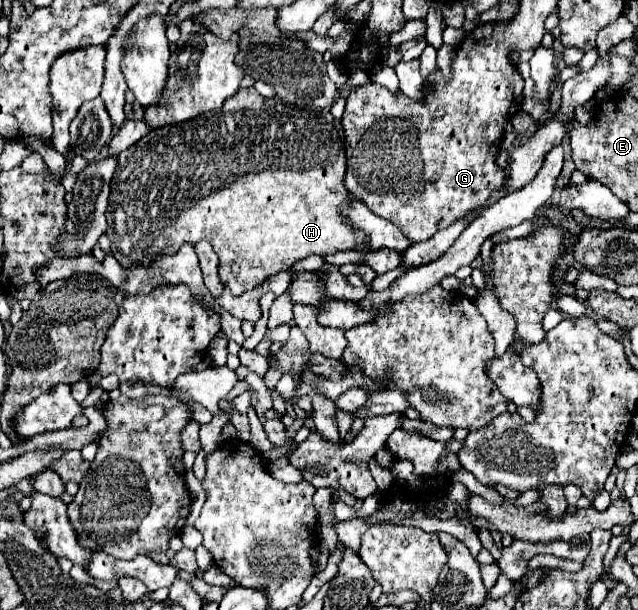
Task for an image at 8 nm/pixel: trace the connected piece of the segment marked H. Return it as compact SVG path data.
M239 89L233 97L229 97L221 109L215 113L203 113L191 121L177 123L177 125L165 125L159 129L153 129L149 135L139 139L135 145L119 153L119 165L111 181L111 195L109 195L109 207L105 211L107 215L107 237L111 239L111 253L117 257L117 261L123 267L131 265L151 265L157 255L171 255L177 253L183 243L197 243L201 239L209 241L219 257L219 277L225 287L231 289L235 297L243 295L245 291L261 285L269 277L277 275L279 271L289 271L297 261L305 259L307 255L331 255L337 251L351 251L359 249L367 243L367 235L361 229L355 229L343 221L343 207L353 199L353 195L347 191L343 179L347 173L347 157L345 157L345 131L341 121L337 121L329 111L311 111L303 113L303 109L287 107L277 99L263 99L259 93L251 93L249 89Z

